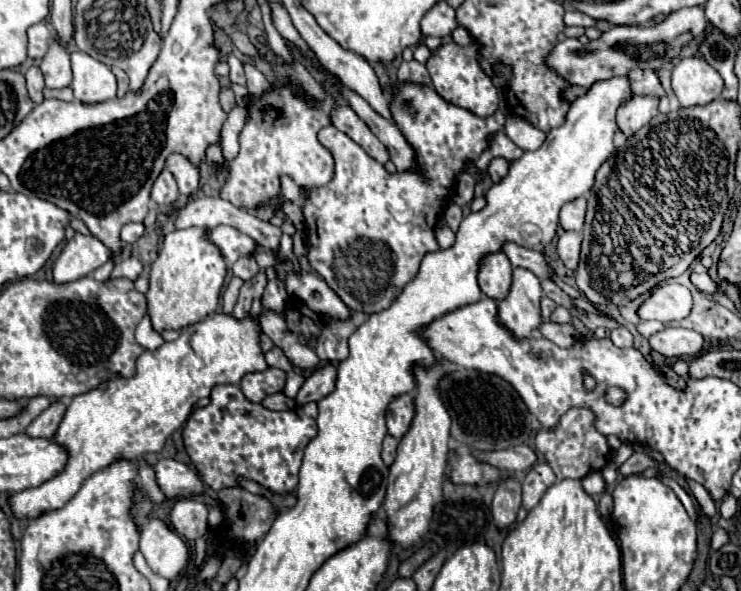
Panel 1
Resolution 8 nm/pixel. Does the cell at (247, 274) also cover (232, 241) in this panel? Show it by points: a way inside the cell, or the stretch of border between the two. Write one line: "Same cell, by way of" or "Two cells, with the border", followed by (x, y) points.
Two cells, with the border (231, 268), (232, 265), (234, 265), (234, 263), (236, 263), (236, 261), (238, 261), (238, 259), (241, 256), (248, 256), (249, 254), (253, 254)

